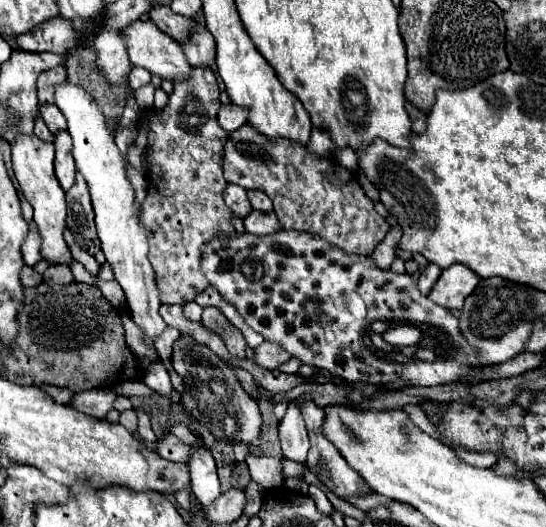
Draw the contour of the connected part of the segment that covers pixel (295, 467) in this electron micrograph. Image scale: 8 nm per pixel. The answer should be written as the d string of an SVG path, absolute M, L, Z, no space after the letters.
M283 460L281 462L283 464L283 478L289 478L289 476L303 476L303 472L305 472L305 466L303 464L299 464L299 462L293 462L293 460Z

